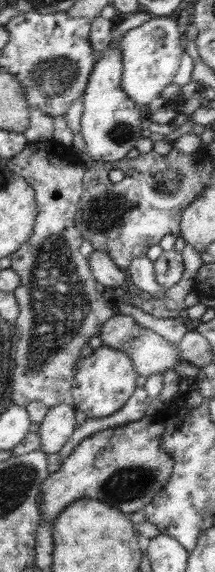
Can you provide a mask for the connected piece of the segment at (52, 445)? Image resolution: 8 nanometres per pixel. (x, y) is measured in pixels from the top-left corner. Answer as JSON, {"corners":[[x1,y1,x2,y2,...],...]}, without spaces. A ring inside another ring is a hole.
{"corners":[[62,403,48,409,42,420,39,433,41,434,41,450,58,457,58,453,65,448,76,429,74,421,74,407]]}

